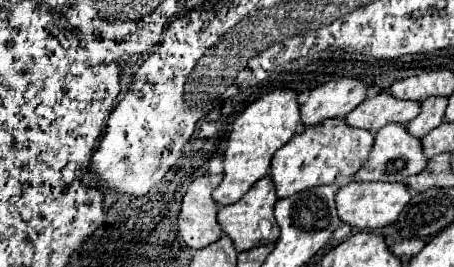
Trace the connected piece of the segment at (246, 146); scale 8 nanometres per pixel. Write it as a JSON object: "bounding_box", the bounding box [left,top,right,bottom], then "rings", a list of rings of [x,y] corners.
{"bounding_box":[213,89,299,205],"rings":[[[277,89],[253,101],[233,123],[223,161],[225,177],[221,185],[213,191],[213,199],[221,205],[239,201],[253,187],[253,183],[257,183],[263,175],[269,173],[275,151],[295,135],[299,123],[299,103],[293,89]]]}

